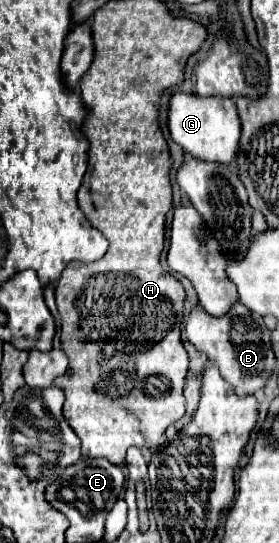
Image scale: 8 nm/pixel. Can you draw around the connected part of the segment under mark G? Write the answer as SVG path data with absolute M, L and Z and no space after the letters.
M174 92L168 102L168 130L172 140L198 160L220 164L230 164L236 160L240 118L230 98L202 98L196 94Z

